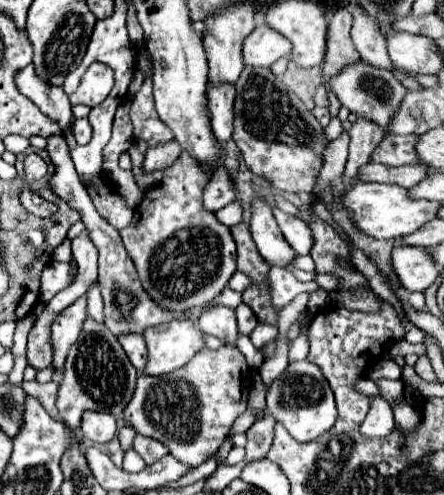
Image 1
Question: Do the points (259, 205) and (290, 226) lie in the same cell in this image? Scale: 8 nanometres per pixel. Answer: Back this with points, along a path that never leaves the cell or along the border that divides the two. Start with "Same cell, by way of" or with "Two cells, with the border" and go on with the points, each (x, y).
Two cells, with the border (272, 208), (273, 215), (277, 220), (279, 229), (281, 230), (283, 237), (286, 239), (286, 242), (289, 242), (289, 245), (298, 254)

